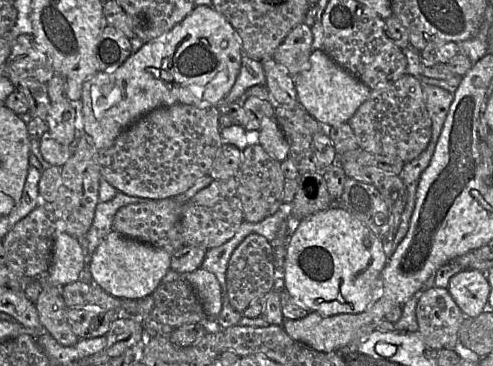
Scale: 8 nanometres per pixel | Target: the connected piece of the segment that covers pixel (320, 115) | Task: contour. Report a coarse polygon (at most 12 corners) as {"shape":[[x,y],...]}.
{"shape":[[313,50],[294,77],[324,126],[348,123],[371,89]]}

